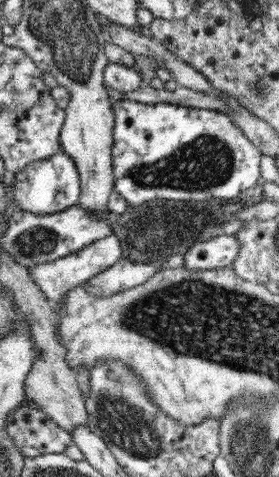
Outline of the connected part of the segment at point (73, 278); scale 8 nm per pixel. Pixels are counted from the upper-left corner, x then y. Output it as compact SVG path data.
M111 234L105 238L92 242L89 246L69 256L30 268L30 277L44 292L44 295L49 301L52 301L53 304L55 302L59 304L59 302L65 302L67 292L75 288L77 284L88 281L96 274L103 272L103 270L115 264L121 258L122 252L118 243L118 238L114 234Z

